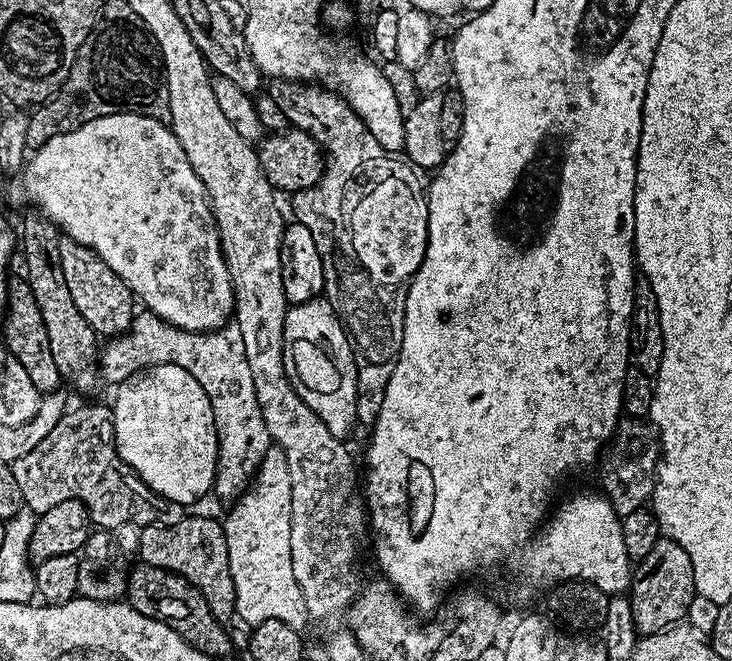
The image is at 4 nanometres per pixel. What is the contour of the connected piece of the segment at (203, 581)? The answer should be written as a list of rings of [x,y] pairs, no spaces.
[[[188,514],[182,522],[151,524],[141,528],[138,536],[140,536],[139,559],[143,563],[184,576],[198,590],[202,590],[214,618],[228,622],[231,616],[236,614],[234,578],[230,578],[226,534],[224,525],[219,519],[211,520],[208,516]]]

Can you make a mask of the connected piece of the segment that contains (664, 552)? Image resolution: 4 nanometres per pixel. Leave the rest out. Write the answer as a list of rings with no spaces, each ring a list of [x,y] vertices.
[[[661,538],[654,542],[650,554],[635,565],[630,599],[634,626],[641,637],[647,638],[656,632],[667,632],[687,617],[690,604],[697,595],[693,567],[690,566],[690,554],[678,546],[678,542]]]

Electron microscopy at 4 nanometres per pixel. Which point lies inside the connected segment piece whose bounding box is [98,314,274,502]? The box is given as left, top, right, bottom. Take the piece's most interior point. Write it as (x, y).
(217, 360)

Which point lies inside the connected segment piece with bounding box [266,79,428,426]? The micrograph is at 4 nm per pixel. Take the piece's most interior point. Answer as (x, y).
(369, 214)

